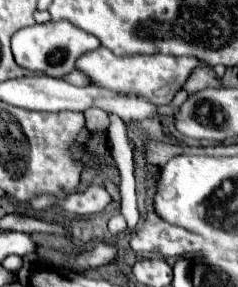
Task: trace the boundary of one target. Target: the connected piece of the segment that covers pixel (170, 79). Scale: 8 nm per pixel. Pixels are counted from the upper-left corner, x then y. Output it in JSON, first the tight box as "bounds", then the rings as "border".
{"bounds":[77,48,209,104],"border":[[[97,48],[93,52],[83,54],[77,60],[77,68],[81,68],[95,86],[105,86],[115,92],[141,92],[141,96],[149,96],[157,100],[157,104],[169,104],[173,96],[183,88],[189,76],[197,68],[209,66],[207,62],[195,56],[165,56],[165,54],[133,54],[133,56],[115,56],[107,48]]]}

